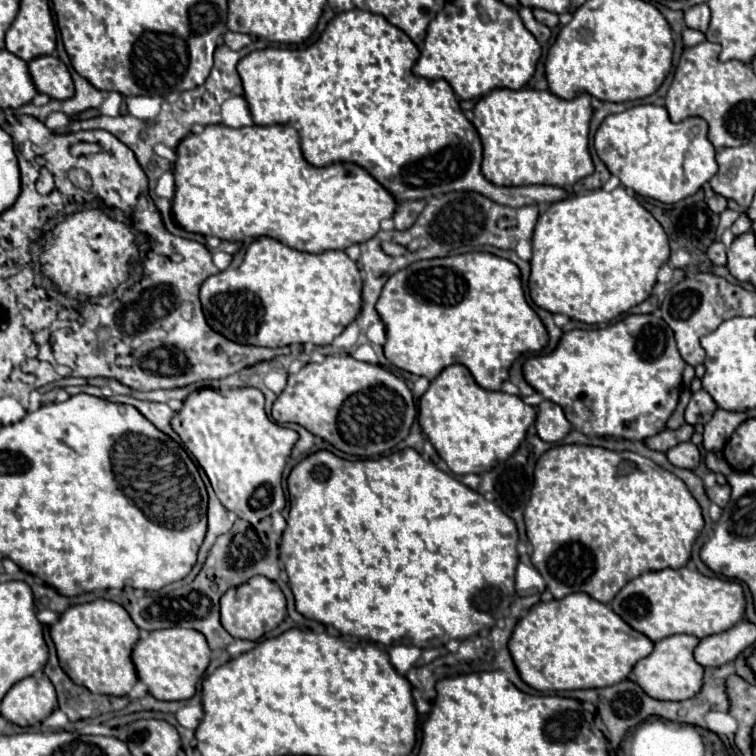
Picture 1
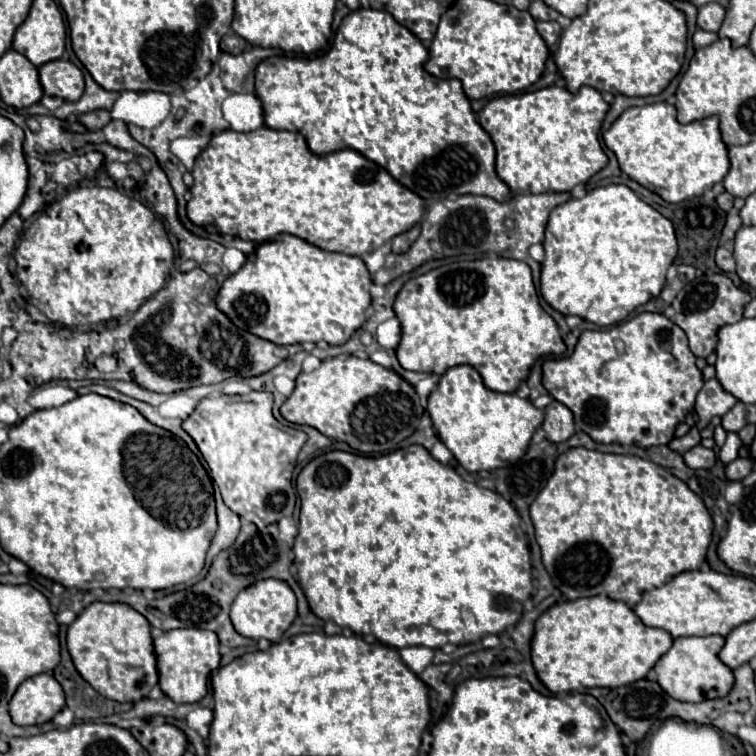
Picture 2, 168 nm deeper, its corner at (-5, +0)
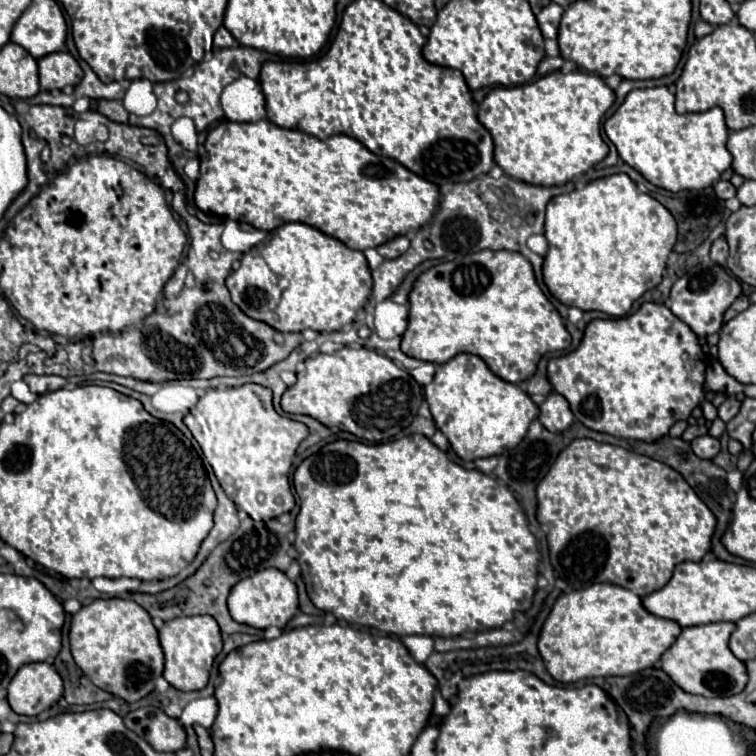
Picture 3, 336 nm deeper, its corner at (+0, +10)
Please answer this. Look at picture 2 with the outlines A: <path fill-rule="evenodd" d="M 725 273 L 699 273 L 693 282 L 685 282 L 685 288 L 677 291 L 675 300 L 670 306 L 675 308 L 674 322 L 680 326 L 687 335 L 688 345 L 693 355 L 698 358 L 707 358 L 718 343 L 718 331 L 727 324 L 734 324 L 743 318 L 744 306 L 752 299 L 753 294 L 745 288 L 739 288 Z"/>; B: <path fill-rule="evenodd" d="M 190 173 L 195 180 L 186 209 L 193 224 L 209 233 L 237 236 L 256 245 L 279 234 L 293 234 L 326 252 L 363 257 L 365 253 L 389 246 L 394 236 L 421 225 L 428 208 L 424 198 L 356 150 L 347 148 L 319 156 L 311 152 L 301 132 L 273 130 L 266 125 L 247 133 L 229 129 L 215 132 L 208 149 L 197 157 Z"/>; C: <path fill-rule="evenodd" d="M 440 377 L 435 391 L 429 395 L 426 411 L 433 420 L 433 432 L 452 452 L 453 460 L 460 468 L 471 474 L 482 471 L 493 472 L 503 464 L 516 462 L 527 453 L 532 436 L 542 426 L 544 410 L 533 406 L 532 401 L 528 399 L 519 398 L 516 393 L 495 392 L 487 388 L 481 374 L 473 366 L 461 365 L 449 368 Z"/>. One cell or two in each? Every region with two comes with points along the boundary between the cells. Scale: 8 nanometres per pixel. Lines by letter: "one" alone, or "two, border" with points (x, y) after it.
A: one
B: one
C: one

